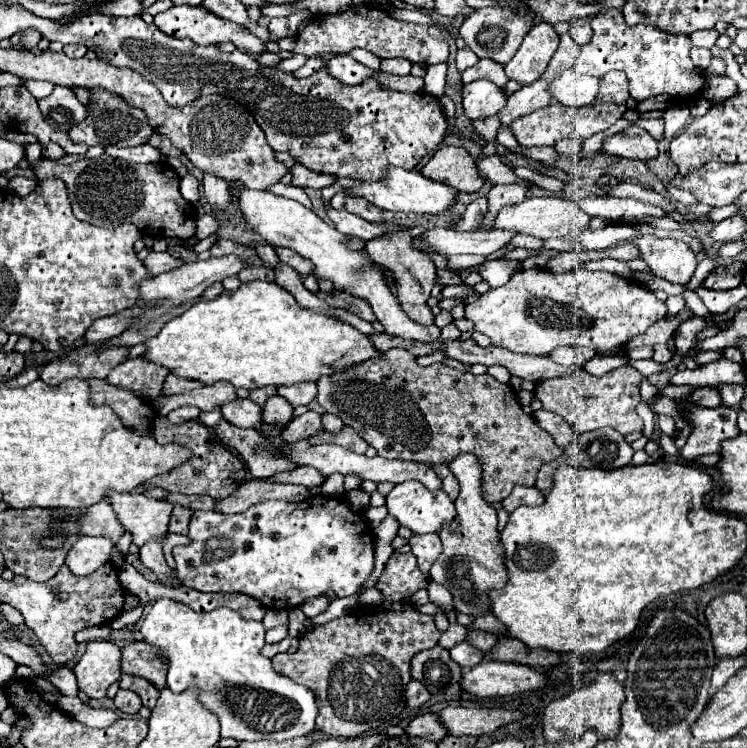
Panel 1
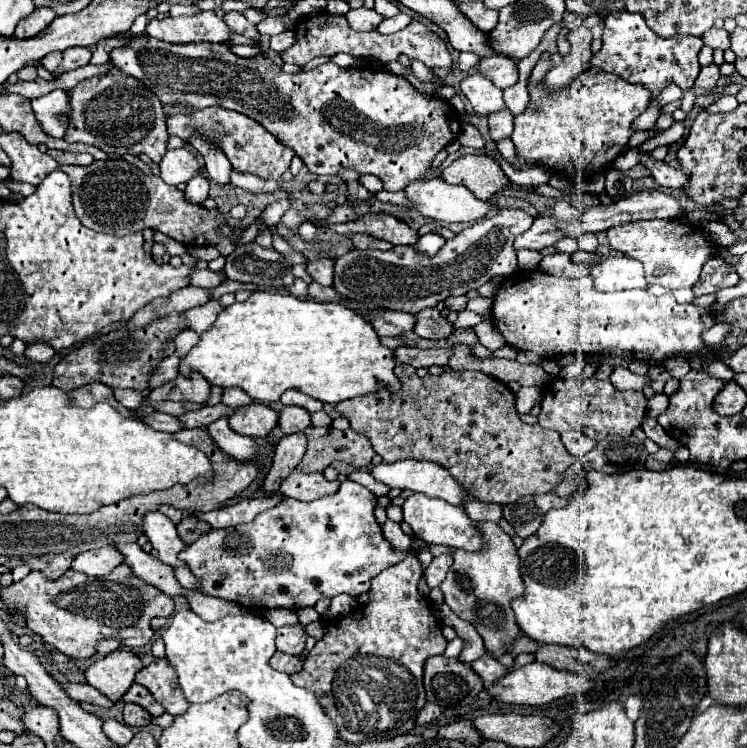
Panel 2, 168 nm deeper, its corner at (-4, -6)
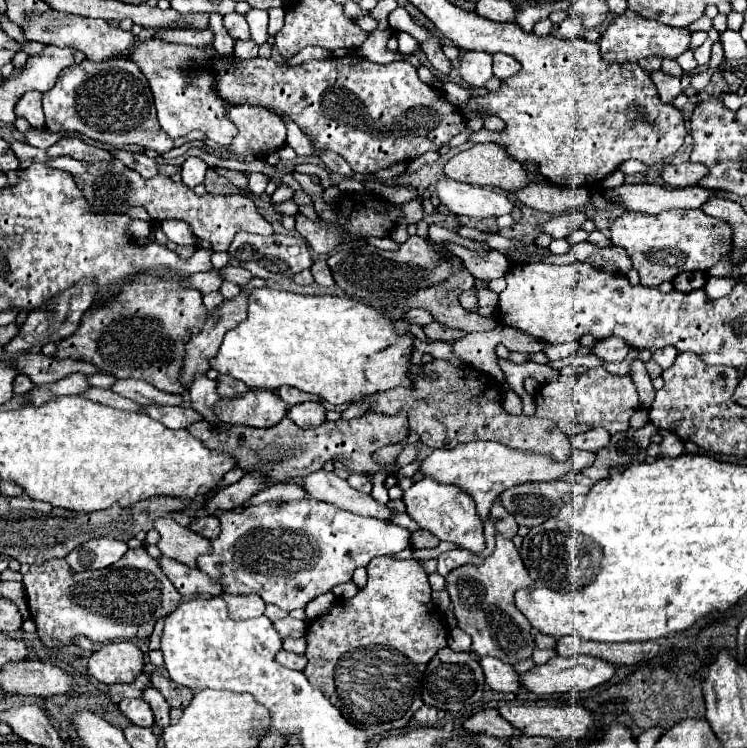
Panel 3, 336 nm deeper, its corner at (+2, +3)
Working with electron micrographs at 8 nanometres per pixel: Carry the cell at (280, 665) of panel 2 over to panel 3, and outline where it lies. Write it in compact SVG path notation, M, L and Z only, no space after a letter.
M279 651L275 655L275 661L289 667L289 669L297 669L297 671L303 671L305 665L307 665L307 659L303 655L295 655L295 653L289 653L289 651Z

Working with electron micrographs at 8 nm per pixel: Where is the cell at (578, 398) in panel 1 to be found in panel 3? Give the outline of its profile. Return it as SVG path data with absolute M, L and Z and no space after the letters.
M603 367L589 369L587 373L565 377L561 375L553 383L541 385L535 395L535 415L547 417L557 423L557 427L567 435L575 437L595 427L603 427L611 435L629 429L631 415L639 409L639 393L631 377L615 377Z

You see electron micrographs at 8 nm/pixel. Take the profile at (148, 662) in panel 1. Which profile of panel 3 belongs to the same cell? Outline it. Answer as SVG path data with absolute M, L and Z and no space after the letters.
M151 671L149 679L153 683L153 687L157 691L161 691L161 695L167 699L167 703L175 709L185 709L191 701L191 691L183 689L183 685L175 685L169 677L165 677L161 671Z

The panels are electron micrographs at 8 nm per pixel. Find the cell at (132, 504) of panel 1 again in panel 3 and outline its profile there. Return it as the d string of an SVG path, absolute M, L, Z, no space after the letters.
M171 517L155 519L155 531L159 531L161 535L157 543L161 553L191 567L195 567L195 559L201 553L207 553L207 549L211 549L205 537L199 537L197 533L191 533L191 529L177 525Z

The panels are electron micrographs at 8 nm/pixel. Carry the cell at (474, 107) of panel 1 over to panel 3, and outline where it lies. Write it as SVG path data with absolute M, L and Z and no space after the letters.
M477 51L463 53L461 65L459 65L459 77L469 87L485 87L485 83L493 77L491 55L489 53L477 53Z

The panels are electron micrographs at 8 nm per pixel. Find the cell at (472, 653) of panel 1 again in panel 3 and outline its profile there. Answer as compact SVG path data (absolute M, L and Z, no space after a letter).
M489 655L481 657L479 663L483 667L485 681L491 689L509 693L509 691L517 691L521 687L519 685L519 673L509 663L503 663L501 659L489 657Z

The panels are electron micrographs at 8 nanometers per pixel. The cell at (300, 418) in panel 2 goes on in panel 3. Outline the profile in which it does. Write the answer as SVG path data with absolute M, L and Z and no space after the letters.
M317 401L317 403L299 403L289 407L287 417L291 421L295 421L299 427L309 429L315 425L321 425L325 421L325 407Z

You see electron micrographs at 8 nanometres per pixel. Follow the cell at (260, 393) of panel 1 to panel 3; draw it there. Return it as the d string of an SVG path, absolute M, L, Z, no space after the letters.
M149 405L149 407L145 407L145 413L151 415L153 419L161 421L169 429L185 429L187 423L195 423L195 421L203 419L201 413L197 413L191 407L157 407L157 405Z

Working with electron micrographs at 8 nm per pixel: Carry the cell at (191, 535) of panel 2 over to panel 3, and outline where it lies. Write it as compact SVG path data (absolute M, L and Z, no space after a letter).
M215 515L197 517L197 519L191 521L189 529L195 531L195 533L199 533L205 539L211 539L211 537L217 537L219 535L219 519Z

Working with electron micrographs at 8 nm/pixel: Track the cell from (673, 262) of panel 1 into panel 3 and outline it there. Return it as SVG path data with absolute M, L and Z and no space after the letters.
M699 209L691 211L665 211L659 215L643 215L643 213L623 213L611 225L611 243L619 245L627 251L633 267L639 271L641 283L647 287L659 287L663 281L673 281L683 271L707 271L711 269L729 249L731 249L731 227L725 221L703 215Z

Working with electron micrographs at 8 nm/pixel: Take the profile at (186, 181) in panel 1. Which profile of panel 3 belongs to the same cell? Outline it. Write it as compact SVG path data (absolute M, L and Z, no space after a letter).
M189 157L185 159L185 163L181 165L181 175L183 175L183 185L193 189L197 187L199 183L203 183L203 177L205 177L205 171L207 171L207 163L199 157Z

